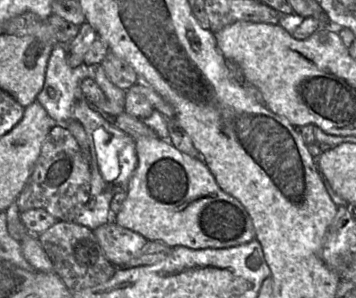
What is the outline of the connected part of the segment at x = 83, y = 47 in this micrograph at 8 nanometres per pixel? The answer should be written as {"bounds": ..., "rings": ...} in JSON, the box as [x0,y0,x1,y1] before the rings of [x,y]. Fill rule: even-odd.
{"bounds":[65,22,109,67],"rings":[[[87,22],[80,26],[78,35],[65,47],[69,55],[81,56],[83,64],[92,67],[101,65],[109,53],[107,44]]]}

